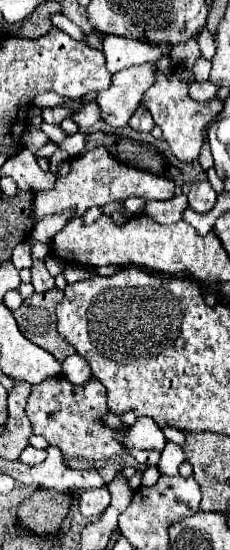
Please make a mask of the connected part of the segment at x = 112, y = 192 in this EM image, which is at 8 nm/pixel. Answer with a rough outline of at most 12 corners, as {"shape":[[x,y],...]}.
{"shape":[[106,148],[74,158],[36,192],[34,222],[138,196],[174,198],[174,182],[116,162]]}

